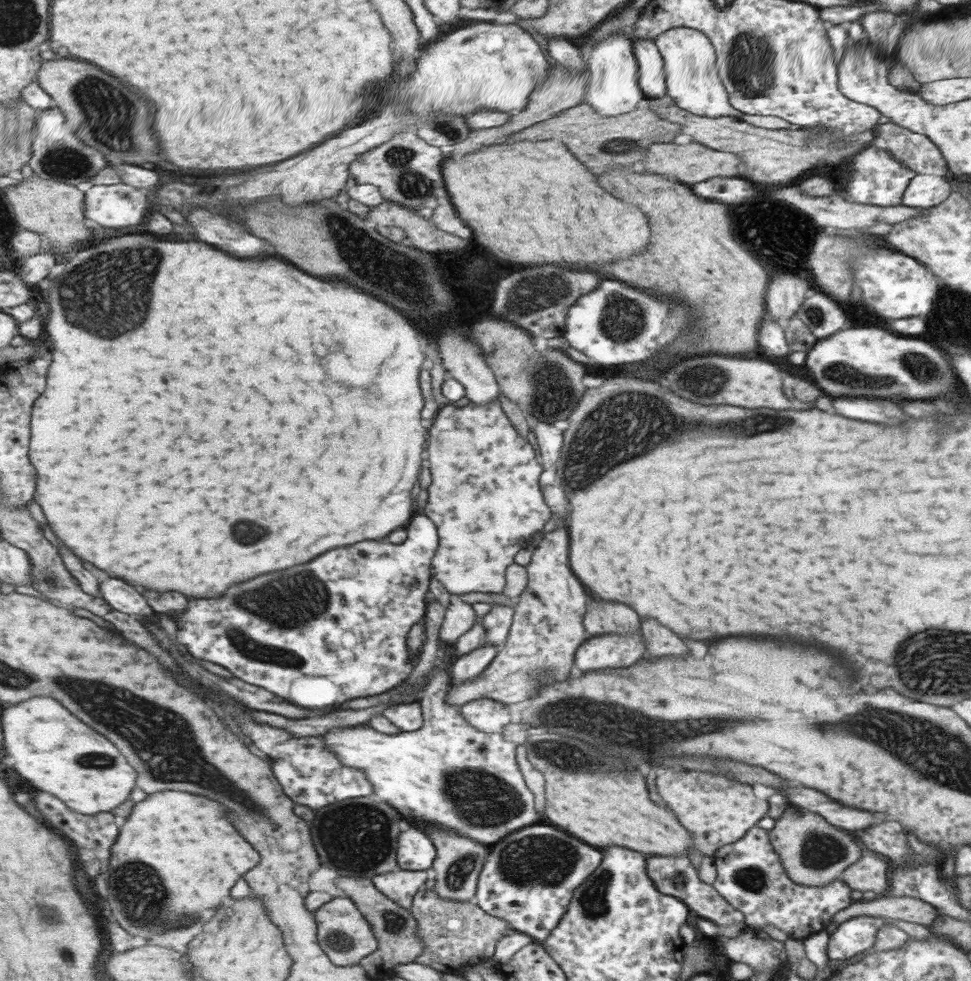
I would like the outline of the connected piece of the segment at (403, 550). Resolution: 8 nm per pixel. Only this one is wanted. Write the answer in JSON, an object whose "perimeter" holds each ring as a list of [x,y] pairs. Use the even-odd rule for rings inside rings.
{"perimeter":[[[415,514],[413,520],[409,520],[405,528],[407,536],[401,544],[389,544],[385,540],[365,540],[361,544],[353,544],[353,548],[339,548],[333,552],[327,552],[325,556],[319,556],[317,560],[309,564],[301,564],[297,568],[289,568],[285,572],[273,572],[269,576],[259,576],[257,580],[249,580],[245,584],[237,584],[229,590],[229,596],[223,596],[221,600],[197,600],[195,606],[187,610],[187,614],[177,618],[176,640],[183,644],[195,659],[208,660],[215,664],[229,668],[233,676],[274,692],[277,696],[289,700],[295,706],[309,708],[309,710],[329,710],[339,708],[341,704],[365,696],[381,695],[383,692],[399,686],[405,677],[411,673],[411,658],[407,654],[407,631],[417,624],[423,616],[423,594],[429,586],[429,560],[437,546],[437,534],[435,526],[429,518]]]}

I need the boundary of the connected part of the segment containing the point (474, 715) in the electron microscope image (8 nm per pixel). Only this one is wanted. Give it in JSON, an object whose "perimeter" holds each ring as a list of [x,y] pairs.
{"perimeter":[[[491,699],[469,701],[461,705],[458,712],[473,728],[486,733],[501,733],[509,723],[507,705]]]}

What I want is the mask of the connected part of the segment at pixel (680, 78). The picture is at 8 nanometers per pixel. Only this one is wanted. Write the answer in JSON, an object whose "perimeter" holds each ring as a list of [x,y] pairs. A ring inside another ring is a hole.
{"perimeter":[[[677,27],[662,32],[652,41],[663,60],[666,95],[671,97],[677,107],[697,116],[741,118],[743,114],[735,110],[727,100],[727,90],[721,84],[719,74],[716,72],[715,52],[705,34],[693,29]]]}

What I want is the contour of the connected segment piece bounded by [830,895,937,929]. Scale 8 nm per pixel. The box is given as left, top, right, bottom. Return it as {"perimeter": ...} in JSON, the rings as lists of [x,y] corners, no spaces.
{"perimeter":[[[877,896],[871,900],[854,901],[853,904],[835,912],[830,928],[855,916],[871,916],[898,919],[928,927],[936,917],[933,906],[919,898],[907,896]]]}

